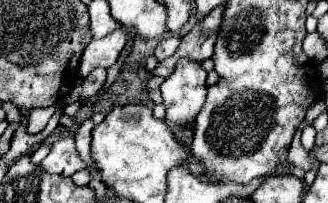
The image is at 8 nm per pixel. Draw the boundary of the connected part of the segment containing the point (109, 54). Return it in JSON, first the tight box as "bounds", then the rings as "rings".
{"bounds":[79,29,127,77],"rings":[[[121,29],[113,31],[111,35],[103,37],[103,39],[91,41],[85,47],[83,57],[79,61],[79,73],[81,73],[81,77],[87,77],[87,73],[91,73],[95,67],[109,69],[117,61],[117,57],[121,55],[125,43],[127,43],[127,33],[121,31]]]}

